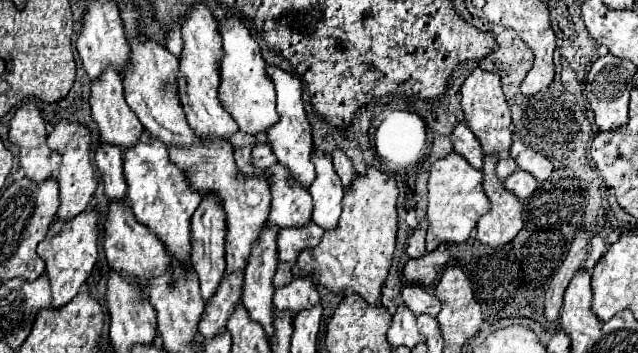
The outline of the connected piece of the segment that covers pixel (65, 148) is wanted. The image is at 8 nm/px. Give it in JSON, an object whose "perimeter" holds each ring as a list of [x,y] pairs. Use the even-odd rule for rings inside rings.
{"perimeter":[[[59,121],[53,131],[49,133],[47,137],[47,143],[53,151],[59,151],[63,155],[63,161],[59,165],[59,171],[57,171],[57,181],[59,181],[59,199],[61,199],[61,205],[59,205],[59,213],[57,217],[59,219],[71,219],[75,215],[79,215],[81,211],[85,211],[91,195],[95,193],[97,189],[97,177],[95,177],[95,169],[91,165],[91,143],[93,143],[93,137],[91,137],[91,129],[81,125],[81,123],[73,123],[73,121]]]}

